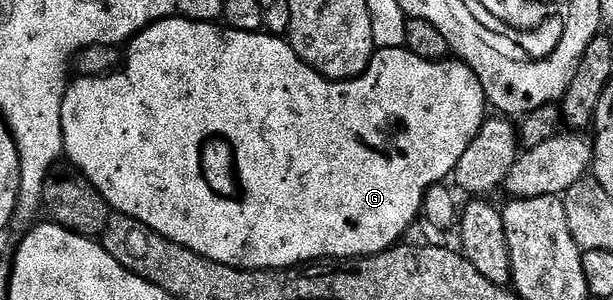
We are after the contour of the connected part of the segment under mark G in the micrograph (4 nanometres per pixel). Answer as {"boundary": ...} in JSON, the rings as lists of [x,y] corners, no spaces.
{"boundary":[[[181,16],[164,18],[127,43],[123,63],[115,72],[98,78],[77,77],[64,91],[64,154],[72,161],[69,163],[94,184],[115,213],[146,224],[146,228],[166,236],[166,240],[174,240],[174,244],[182,244],[182,248],[190,248],[190,252],[198,252],[198,256],[206,256],[206,260],[239,270],[277,270],[317,260],[365,258],[367,254],[377,254],[397,245],[416,218],[418,222],[426,192],[453,177],[462,152],[466,152],[470,140],[478,136],[486,120],[484,89],[466,63],[459,60],[431,62],[408,49],[377,50],[363,74],[346,82],[333,82],[307,66],[283,37],[273,33],[238,32],[220,24],[195,22]]]}

